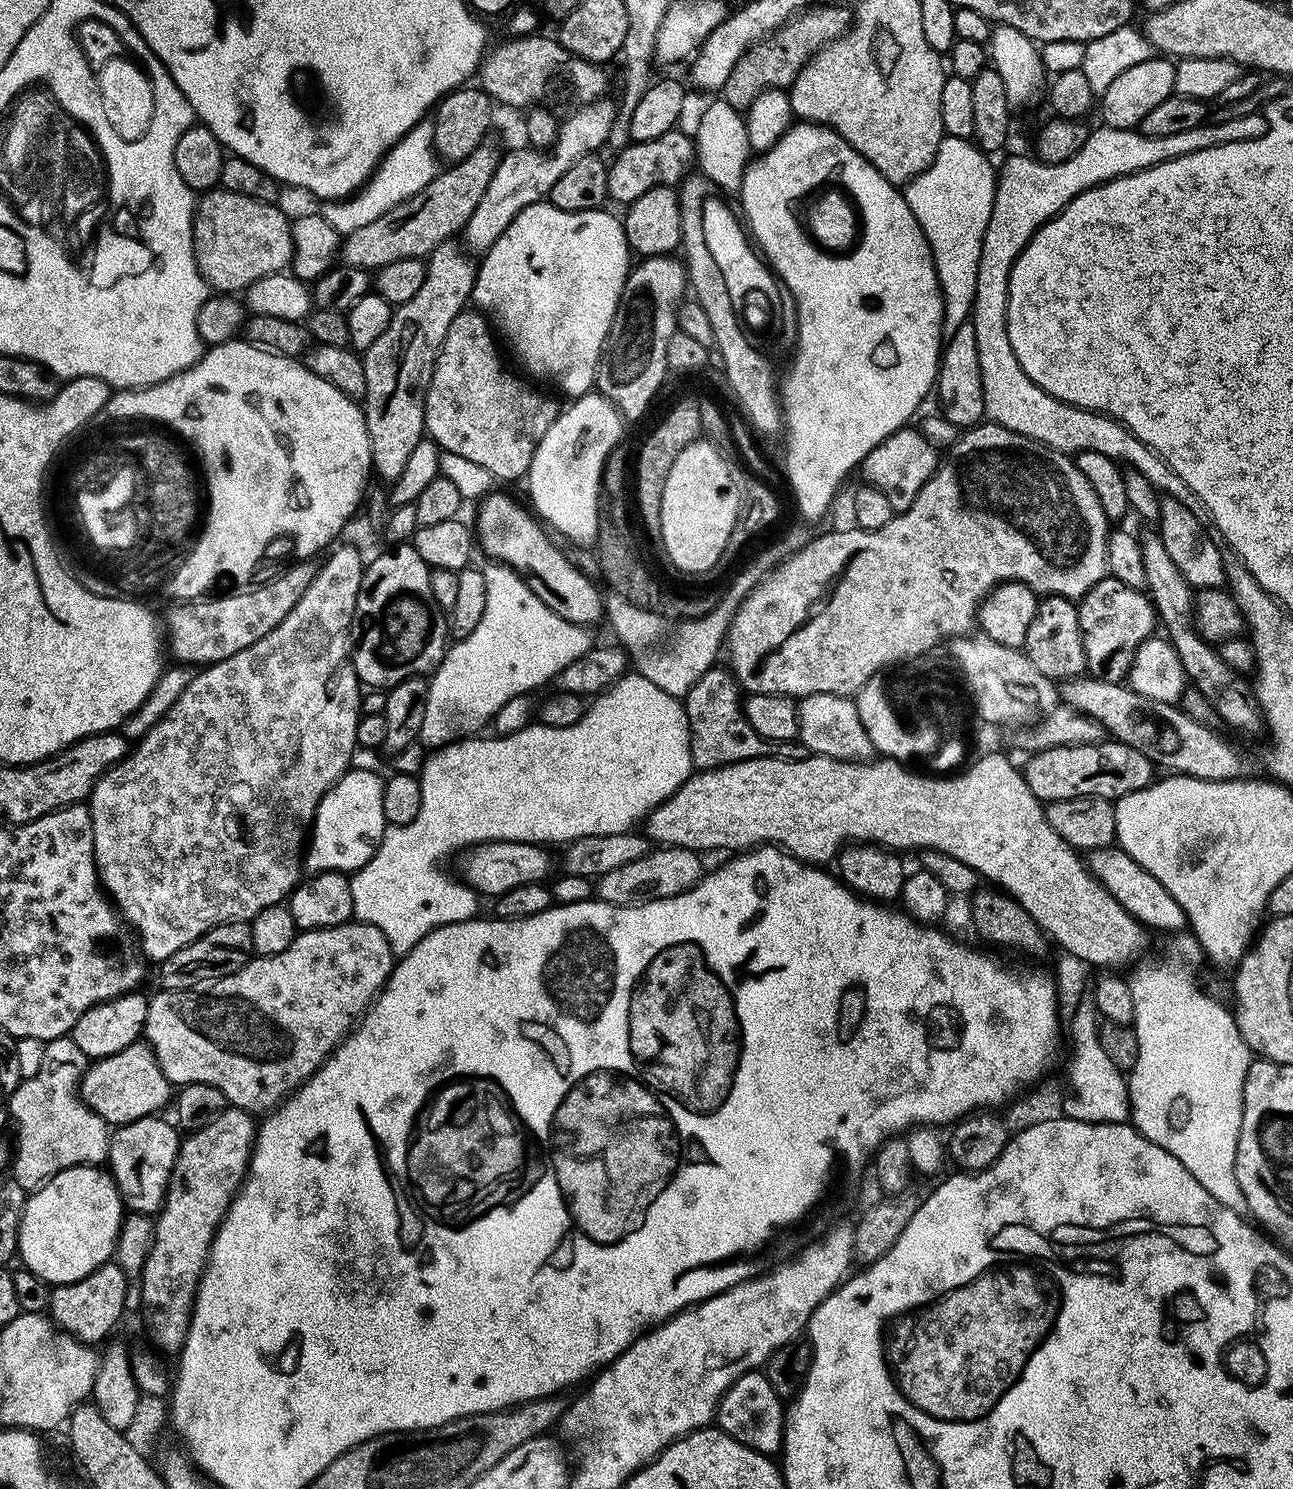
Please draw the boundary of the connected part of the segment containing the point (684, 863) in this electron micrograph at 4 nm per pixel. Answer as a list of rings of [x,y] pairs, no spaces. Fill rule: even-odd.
[[[667,846],[657,847],[650,850],[638,862],[626,862],[626,866],[618,866],[618,870],[610,870],[605,876],[599,877],[594,884],[594,892],[599,899],[614,906],[626,906],[631,908],[634,904],[645,904],[651,900],[661,900],[682,894],[690,890],[700,881],[702,869],[700,869],[701,853],[692,852],[689,848],[669,848]]]

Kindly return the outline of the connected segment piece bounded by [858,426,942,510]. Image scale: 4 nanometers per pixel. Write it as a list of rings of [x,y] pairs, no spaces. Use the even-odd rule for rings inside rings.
[[[912,426],[899,428],[890,434],[858,465],[858,472],[865,476],[867,483],[873,488],[882,490],[894,510],[909,508],[914,498],[926,486],[926,482],[935,474],[942,459],[941,453],[936,453],[936,448],[928,444],[928,440],[920,432],[915,432]]]

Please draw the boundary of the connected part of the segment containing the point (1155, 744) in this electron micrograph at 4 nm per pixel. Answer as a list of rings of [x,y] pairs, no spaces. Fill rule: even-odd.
[[[1079,676],[1072,677],[1070,680],[1065,680],[1059,685],[1059,693],[1061,701],[1074,709],[1079,715],[1088,716],[1092,720],[1098,721],[1101,725],[1103,725],[1105,731],[1113,737],[1113,739],[1117,742],[1126,743],[1130,745],[1132,748],[1136,748],[1136,750],[1142,752],[1144,756],[1149,758],[1149,760],[1156,765],[1157,767],[1164,767],[1168,769],[1164,769],[1179,775],[1192,776],[1197,777],[1200,780],[1212,780],[1212,781],[1222,781],[1222,780],[1234,780],[1241,779],[1244,775],[1244,762],[1239,754],[1239,752],[1224,738],[1222,738],[1218,733],[1214,732],[1210,727],[1202,724],[1200,721],[1192,718],[1190,715],[1182,712],[1177,705],[1168,704],[1168,703],[1160,703],[1159,701],[1152,701],[1146,697],[1142,697],[1138,693],[1134,693],[1127,685],[1123,683],[1117,682],[1108,682],[1102,681],[1098,678],[1094,678],[1091,676]]]

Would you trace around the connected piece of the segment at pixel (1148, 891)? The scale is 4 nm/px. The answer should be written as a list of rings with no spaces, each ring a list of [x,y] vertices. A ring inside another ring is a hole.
[[[1118,846],[1111,848],[1096,848],[1087,855],[1086,863],[1092,874],[1098,878],[1108,892],[1122,903],[1128,913],[1145,929],[1156,932],[1185,931],[1186,921],[1184,911],[1178,902],[1171,897],[1162,882],[1159,882],[1149,871],[1134,862],[1124,850]]]

